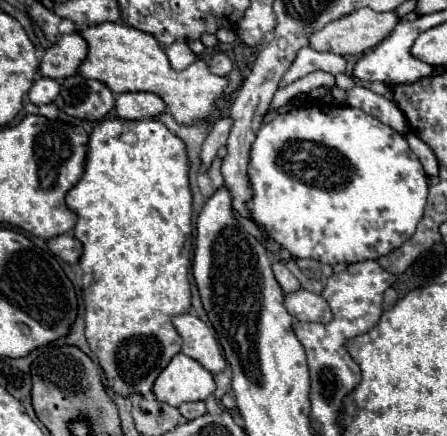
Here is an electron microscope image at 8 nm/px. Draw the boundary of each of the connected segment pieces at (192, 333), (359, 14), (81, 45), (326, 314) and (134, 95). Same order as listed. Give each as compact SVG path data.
M178 314L172 318L172 324L182 338L182 352L186 356L198 360L212 374L218 374L226 368L226 360L214 338L214 330L206 326L196 314Z
M360 8L348 16L342 16L330 24L326 24L322 30L310 34L310 46L318 52L334 52L340 56L362 56L366 50L372 50L376 44L380 44L396 26L398 18L394 12L374 12L370 8Z
M64 34L60 44L50 46L40 60L40 74L48 78L68 78L76 74L78 64L86 58L86 40L78 34Z
M296 290L284 296L284 306L292 318L300 322L330 322L332 312L320 294L308 290Z
M124 92L116 96L116 114L122 120L156 118L164 110L166 104L152 92Z

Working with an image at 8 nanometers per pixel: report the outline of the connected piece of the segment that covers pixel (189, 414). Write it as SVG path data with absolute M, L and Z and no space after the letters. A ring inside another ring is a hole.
M186 402L186 404L180 406L180 414L186 420L194 420L194 418L206 414L206 404L204 402Z

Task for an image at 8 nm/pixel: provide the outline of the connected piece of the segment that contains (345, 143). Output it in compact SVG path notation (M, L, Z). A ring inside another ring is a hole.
M324 102L298 106L298 108L290 110L288 114L278 114L268 124L262 124L262 128L258 130L256 140L252 144L252 150L250 150L248 178L250 178L250 186L252 186L252 198L246 202L250 218L260 228L264 228L264 232L276 244L286 248L296 260L310 258L310 260L330 264L330 266L334 266L338 262L354 264L354 262L362 262L362 260L376 260L376 258L390 254L392 250L398 250L406 240L410 240L414 236L416 224L420 222L420 218L424 214L426 196L428 196L428 176L426 176L418 156L410 150L410 146L402 134L398 134L390 126L382 124L378 118L374 118L374 116L370 116L358 108L350 108L350 106L342 106L342 104L334 108L334 106L324 104Z

